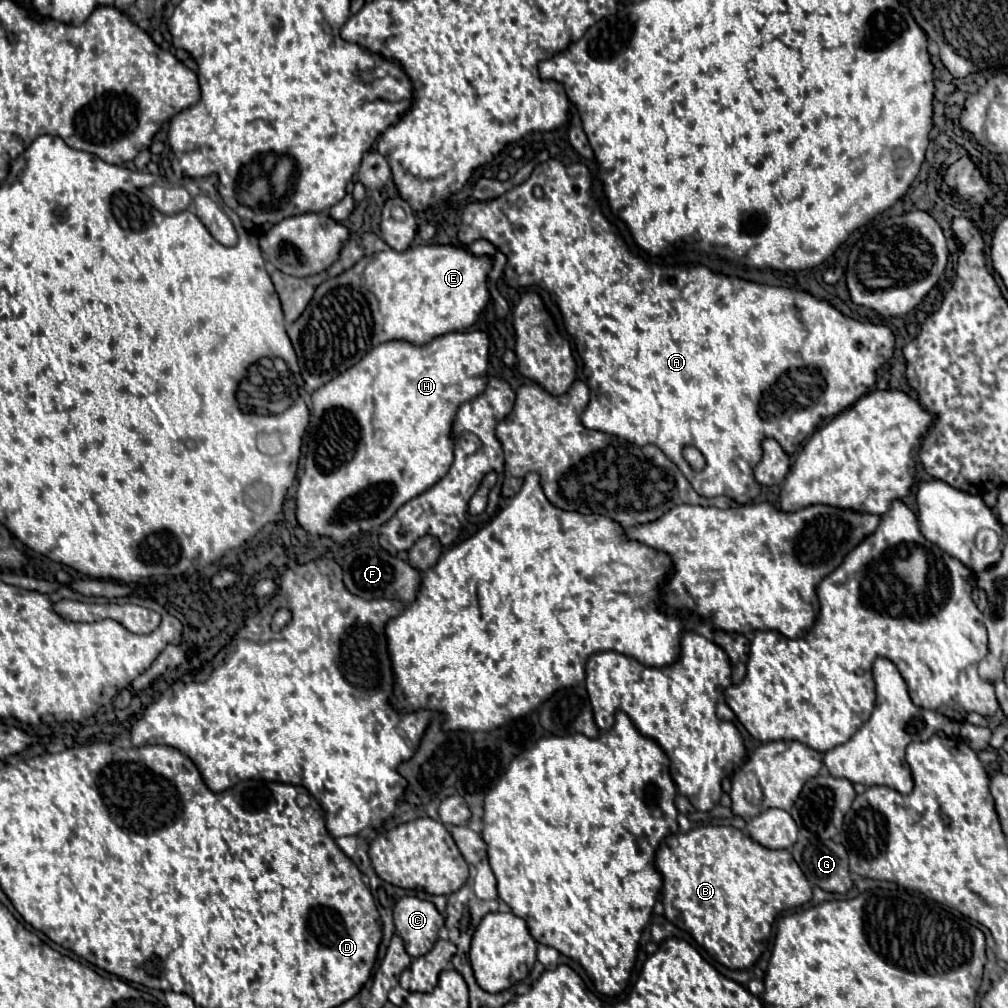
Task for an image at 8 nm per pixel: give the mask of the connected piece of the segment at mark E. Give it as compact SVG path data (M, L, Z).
M451 244L409 246L403 252L383 250L361 258L353 268L341 276L325 280L317 290L305 312L287 326L287 334L299 358L301 376L307 392L315 392L353 364L357 364L373 346L389 340L407 340L411 344L427 344L445 332L467 330L489 302L487 274L493 268L491 256L475 256L469 250Z

